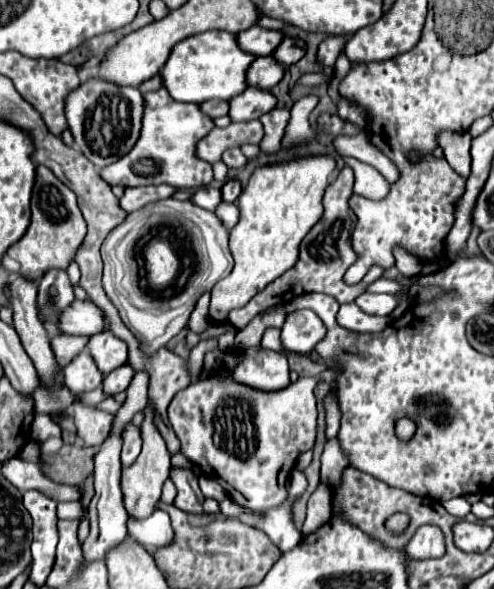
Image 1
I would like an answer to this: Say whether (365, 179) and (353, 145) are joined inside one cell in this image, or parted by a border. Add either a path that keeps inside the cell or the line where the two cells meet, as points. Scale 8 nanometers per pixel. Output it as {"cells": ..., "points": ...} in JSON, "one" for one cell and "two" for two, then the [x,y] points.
{"cells":"two","points":[[342,156],[351,156],[352,158],[364,161],[366,164],[371,164],[384,175],[384,178],[390,184]]}

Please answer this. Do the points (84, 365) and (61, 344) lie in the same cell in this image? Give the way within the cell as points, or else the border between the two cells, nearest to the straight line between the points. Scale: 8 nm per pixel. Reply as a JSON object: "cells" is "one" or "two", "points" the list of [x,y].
{"cells":"two","points":[[62,370],[80,352],[83,352],[86,349]]}

